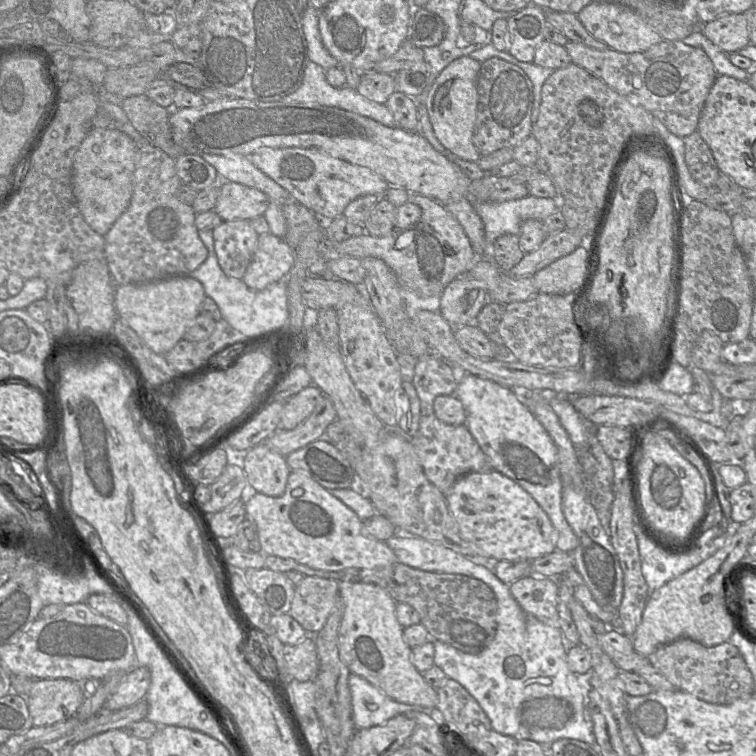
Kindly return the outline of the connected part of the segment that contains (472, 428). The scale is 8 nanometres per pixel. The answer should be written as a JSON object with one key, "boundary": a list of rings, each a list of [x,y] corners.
{"boundary":[[[459,373],[454,395],[465,408],[465,425],[493,469],[519,484],[546,512],[555,529],[557,550],[567,553],[575,550],[579,540],[562,511],[562,482],[558,470],[557,447],[542,424],[521,401],[519,392],[489,379]]]}

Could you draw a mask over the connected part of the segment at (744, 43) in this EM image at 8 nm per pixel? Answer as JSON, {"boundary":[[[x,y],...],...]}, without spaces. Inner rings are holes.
{"boundary":[[[744,13],[719,16],[698,29],[726,54],[736,53],[750,45],[747,14]]]}

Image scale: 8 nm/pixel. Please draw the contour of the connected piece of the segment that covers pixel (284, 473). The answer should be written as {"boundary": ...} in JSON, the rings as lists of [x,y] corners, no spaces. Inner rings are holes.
{"boundary":[[[261,443],[239,456],[249,491],[270,497],[284,494],[291,472],[286,457]]]}

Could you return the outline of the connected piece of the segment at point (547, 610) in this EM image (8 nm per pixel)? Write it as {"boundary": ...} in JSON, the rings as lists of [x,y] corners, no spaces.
{"boundary":[[[522,577],[509,585],[521,609],[550,627],[559,628],[557,579]]]}

